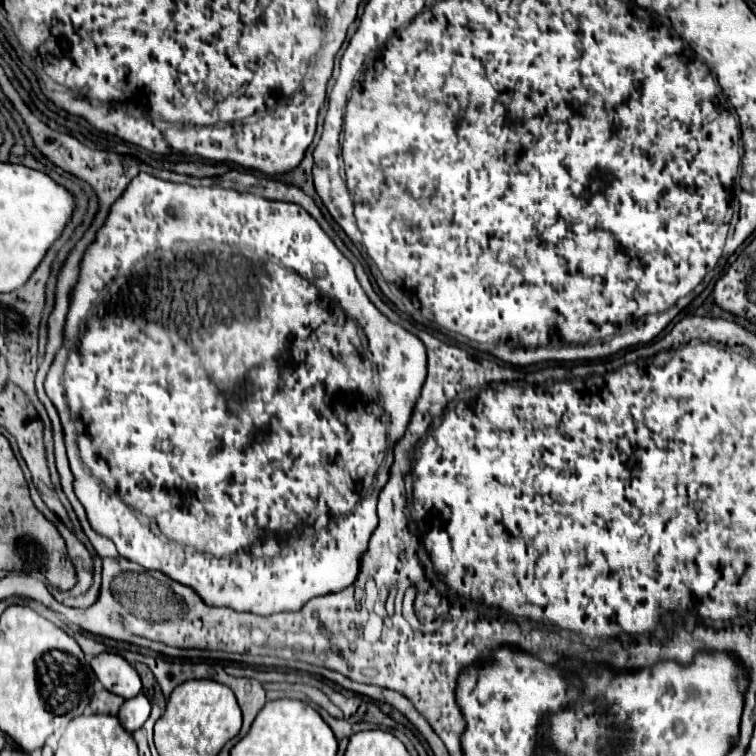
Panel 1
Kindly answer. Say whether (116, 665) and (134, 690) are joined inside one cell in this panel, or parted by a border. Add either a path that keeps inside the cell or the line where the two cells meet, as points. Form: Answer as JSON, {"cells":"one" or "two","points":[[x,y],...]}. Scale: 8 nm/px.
{"cells":"one","points":[[134,688]]}

